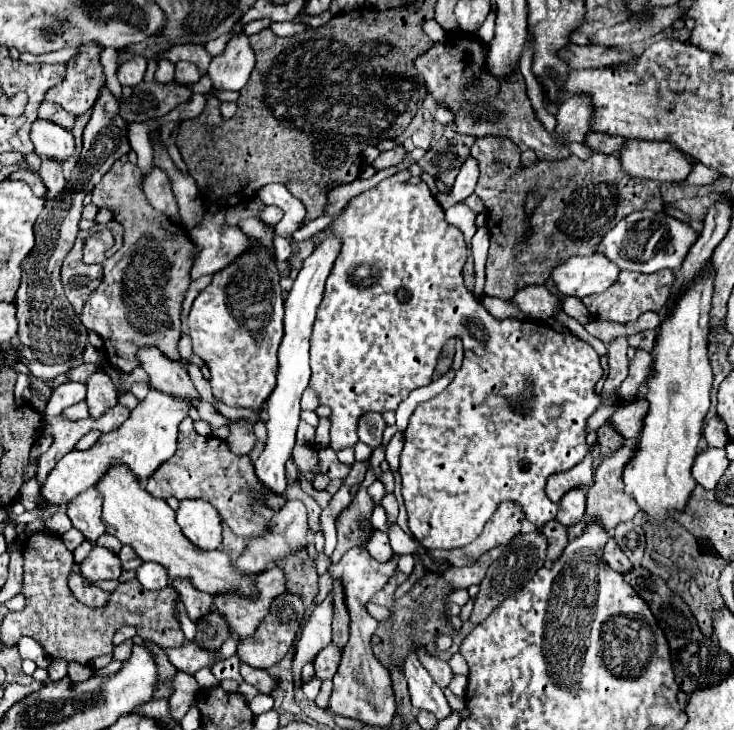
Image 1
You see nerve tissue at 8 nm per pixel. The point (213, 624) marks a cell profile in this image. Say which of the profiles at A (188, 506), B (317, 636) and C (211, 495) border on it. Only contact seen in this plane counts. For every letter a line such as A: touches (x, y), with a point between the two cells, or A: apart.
A: apart
B: apart
C: apart

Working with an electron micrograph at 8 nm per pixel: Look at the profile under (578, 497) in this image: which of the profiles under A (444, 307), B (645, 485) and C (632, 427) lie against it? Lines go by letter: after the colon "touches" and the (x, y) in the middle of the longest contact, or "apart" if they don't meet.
A: touches (556, 512)
B: apart
C: apart

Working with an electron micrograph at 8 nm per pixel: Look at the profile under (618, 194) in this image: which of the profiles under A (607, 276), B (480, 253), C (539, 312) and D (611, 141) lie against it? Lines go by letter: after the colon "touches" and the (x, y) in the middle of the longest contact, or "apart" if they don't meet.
A: touches (570, 258)
B: touches (486, 260)
C: touches (526, 286)
D: touches (605, 153)

